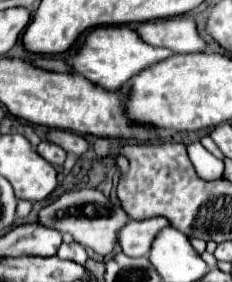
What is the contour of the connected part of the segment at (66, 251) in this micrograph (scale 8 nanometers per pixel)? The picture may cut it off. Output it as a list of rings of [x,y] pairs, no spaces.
[[[71,241],[71,243],[61,243],[61,247],[59,247],[59,251],[57,251],[57,257],[85,265],[85,261],[87,261],[87,251],[85,251],[85,247],[81,247],[79,243]]]

